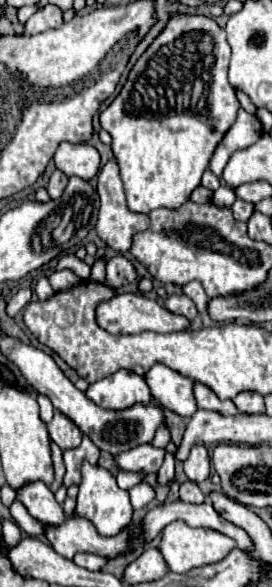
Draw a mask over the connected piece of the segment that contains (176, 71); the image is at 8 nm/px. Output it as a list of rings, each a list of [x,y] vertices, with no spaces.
[[[173,16],[133,66],[121,94],[101,112],[99,122],[111,134],[111,150],[121,170],[131,212],[149,214],[157,208],[179,208],[201,184],[201,176],[209,168],[217,144],[235,124],[237,110],[241,108],[227,80],[229,54],[231,48],[225,40],[225,30],[213,18]]]

